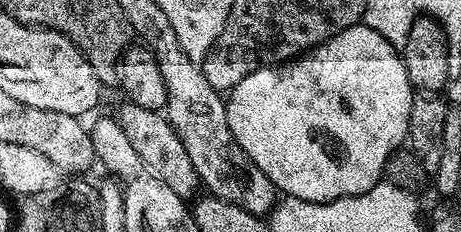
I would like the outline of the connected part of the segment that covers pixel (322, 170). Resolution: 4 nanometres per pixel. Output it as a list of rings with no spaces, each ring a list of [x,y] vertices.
[[[358,23],[334,34],[324,44],[311,49],[287,62],[274,64],[270,68],[259,68],[254,74],[242,78],[238,86],[227,93],[226,103],[228,105],[228,121],[230,130],[242,146],[242,150],[274,182],[274,186],[285,197],[293,196],[295,199],[304,199],[310,203],[330,203],[331,200],[341,199],[343,196],[358,196],[364,191],[370,190],[375,184],[382,180],[384,167],[390,158],[390,154],[401,147],[408,139],[408,127],[410,126],[410,110],[412,109],[413,86],[406,74],[403,55],[378,30],[374,30],[366,23]]]

